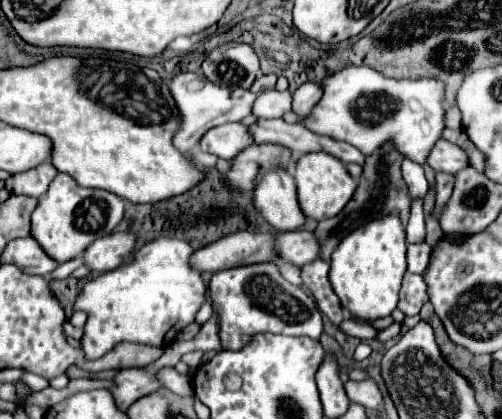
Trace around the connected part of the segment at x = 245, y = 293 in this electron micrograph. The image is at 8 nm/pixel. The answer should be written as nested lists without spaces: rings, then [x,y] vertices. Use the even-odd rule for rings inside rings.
[[[261,262],[239,268],[215,272],[207,282],[213,312],[219,316],[219,338],[225,350],[241,350],[259,332],[309,336],[319,340],[323,332],[321,312],[315,300],[299,286],[289,284],[281,274],[277,262]]]

